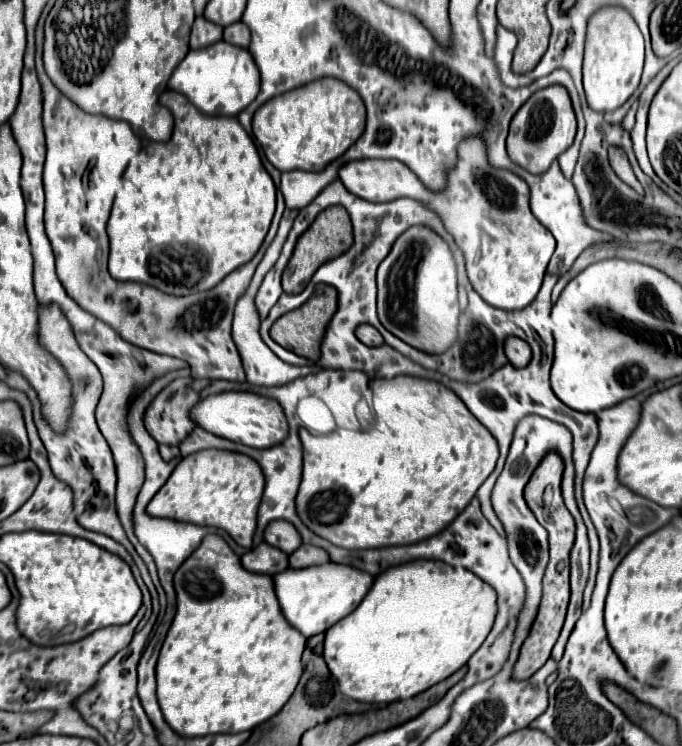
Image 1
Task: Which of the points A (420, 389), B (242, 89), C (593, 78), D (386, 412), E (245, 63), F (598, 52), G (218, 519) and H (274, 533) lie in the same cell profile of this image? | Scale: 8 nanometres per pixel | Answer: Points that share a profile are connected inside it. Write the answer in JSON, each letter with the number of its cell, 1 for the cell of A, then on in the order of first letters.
{"A":1,"B":2,"C":3,"D":1,"E":2,"F":3,"G":4,"H":5}

